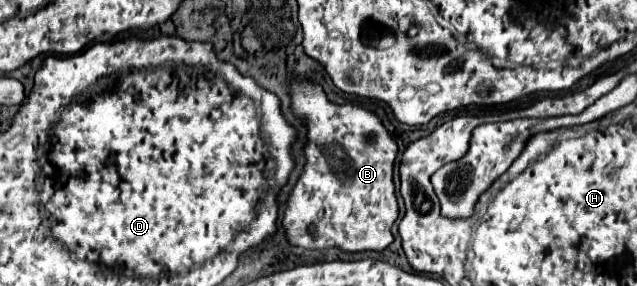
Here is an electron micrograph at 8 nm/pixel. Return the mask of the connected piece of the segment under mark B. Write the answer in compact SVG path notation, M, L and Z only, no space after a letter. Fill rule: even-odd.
M290 77L288 95L294 117L300 117L308 129L304 145L306 163L286 201L282 221L288 243L314 251L330 247L350 253L384 251L392 239L390 227L399 216L392 181L398 153L396 139L374 111L350 103L336 105L310 79Z

